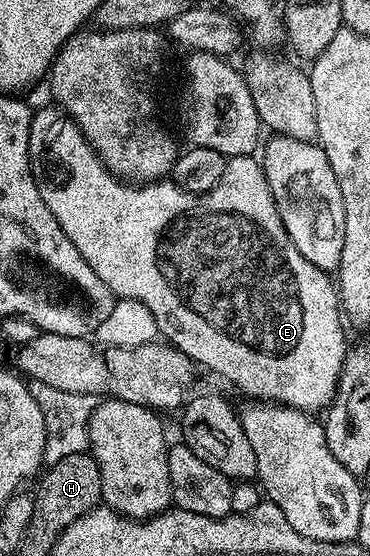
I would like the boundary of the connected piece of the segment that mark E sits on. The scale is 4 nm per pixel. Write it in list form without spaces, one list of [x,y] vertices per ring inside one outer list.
[[[60,108],[37,109],[31,119],[31,131],[29,132],[29,162],[33,168],[33,177],[39,187],[39,195],[43,195],[43,203],[47,203],[47,211],[55,215],[59,227],[75,243],[79,255],[91,263],[91,271],[107,283],[107,287],[113,292],[114,298],[135,297],[153,315],[157,324],[158,334],[166,342],[180,350],[198,366],[206,365],[213,373],[222,373],[233,385],[238,385],[251,399],[260,399],[265,403],[289,405],[293,409],[306,411],[324,410],[333,404],[333,396],[337,393],[337,384],[341,378],[341,368],[345,362],[347,345],[345,346],[345,329],[341,303],[337,296],[336,286],[329,280],[328,274],[303,259],[291,243],[287,231],[283,227],[283,219],[277,210],[275,199],[271,195],[271,187],[265,178],[265,170],[260,160],[256,161],[253,155],[238,155],[226,160],[223,179],[209,193],[188,193],[183,191],[172,180],[162,179],[148,183],[130,183],[116,177],[107,166],[101,162],[97,152],[89,145],[83,131],[70,119],[69,114]]]

